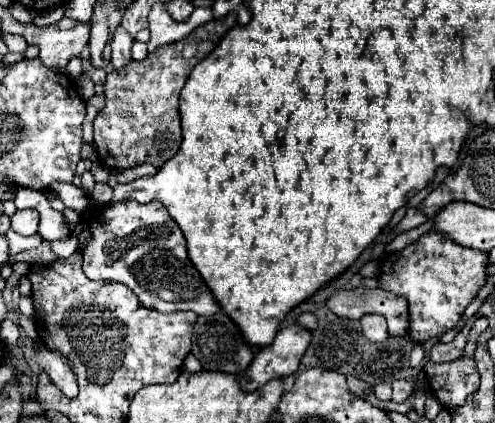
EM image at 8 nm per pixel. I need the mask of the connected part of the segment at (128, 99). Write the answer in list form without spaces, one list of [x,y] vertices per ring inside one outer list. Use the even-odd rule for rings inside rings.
[[[230,12],[218,18],[216,24],[208,22],[194,30],[194,38],[186,38],[174,44],[166,44],[148,54],[140,62],[126,64],[124,70],[114,70],[106,78],[106,106],[94,120],[94,144],[100,160],[110,170],[126,170],[138,164],[152,164],[160,168],[168,162],[182,144],[178,96],[186,84],[192,68],[204,60],[220,42],[220,38],[236,26],[236,14]],[[156,134],[160,144],[156,146]]]

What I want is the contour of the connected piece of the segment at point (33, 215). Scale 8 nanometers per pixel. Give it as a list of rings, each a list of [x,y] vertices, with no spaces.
[[[28,208],[28,210],[18,210],[12,216],[12,230],[22,234],[22,236],[32,236],[38,232],[38,212]]]

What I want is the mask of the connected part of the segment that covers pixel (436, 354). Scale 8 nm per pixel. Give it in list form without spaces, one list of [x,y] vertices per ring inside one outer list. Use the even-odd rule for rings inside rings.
[[[468,326],[452,340],[452,342],[448,342],[448,344],[442,344],[442,342],[438,342],[432,350],[430,350],[430,360],[434,360],[434,362],[454,362],[454,360],[458,360],[460,356],[462,356],[462,352],[464,352],[464,344],[466,344],[466,336],[468,336]]]

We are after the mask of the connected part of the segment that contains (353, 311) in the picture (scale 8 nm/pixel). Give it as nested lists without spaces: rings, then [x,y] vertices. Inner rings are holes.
[[[356,288],[356,290],[340,290],[336,292],[328,304],[326,304],[334,314],[346,316],[346,318],[362,318],[364,314],[380,314],[388,320],[388,330],[390,336],[404,336],[410,330],[408,322],[408,300],[404,296],[386,292],[382,288],[376,290],[366,290],[366,288]]]

